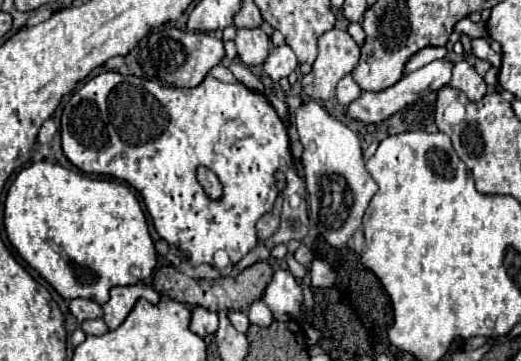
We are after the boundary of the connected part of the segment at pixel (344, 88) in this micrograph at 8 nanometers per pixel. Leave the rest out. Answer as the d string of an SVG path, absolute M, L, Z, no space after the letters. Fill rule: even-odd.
M345 76L339 80L337 84L337 100L339 104L347 106L351 100L357 100L361 96L361 88L355 84L355 80L351 76Z

